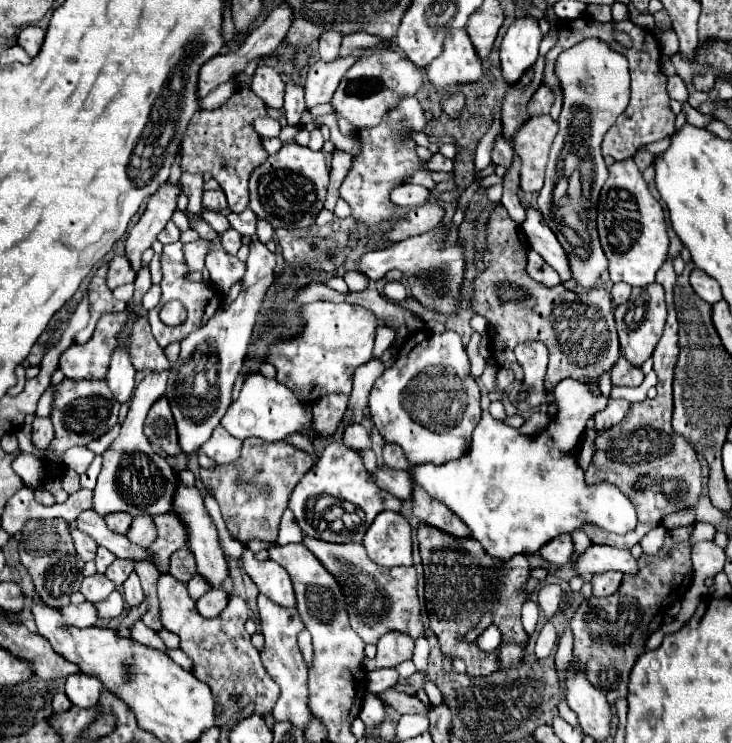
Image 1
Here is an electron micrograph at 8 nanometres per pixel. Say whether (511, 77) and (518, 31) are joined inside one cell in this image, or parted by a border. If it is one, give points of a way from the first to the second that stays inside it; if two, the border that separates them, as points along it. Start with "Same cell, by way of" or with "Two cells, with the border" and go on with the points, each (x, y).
Same cell, by way of (515, 53)

